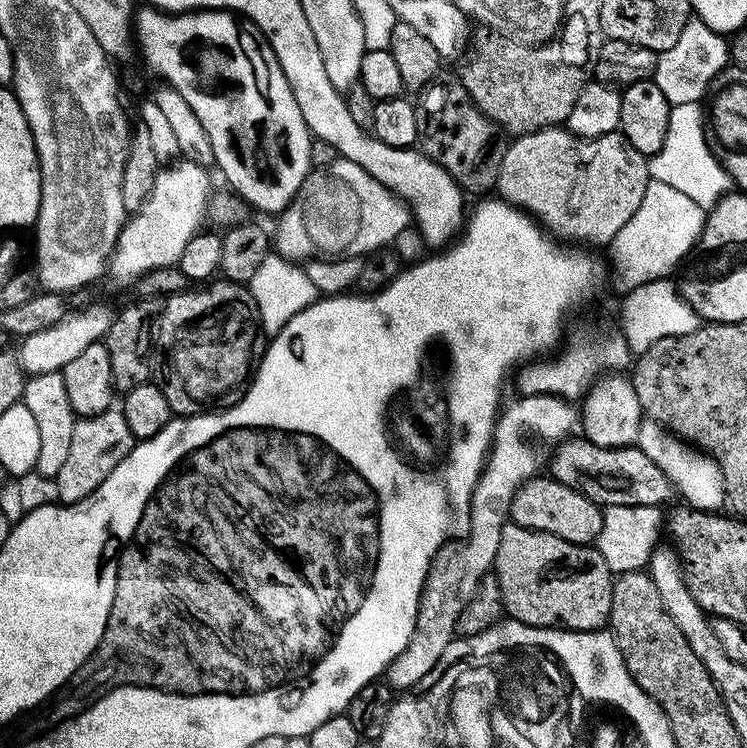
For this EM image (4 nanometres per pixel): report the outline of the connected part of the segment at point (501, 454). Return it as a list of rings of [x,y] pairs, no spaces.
[[[521,395],[517,399],[505,408],[503,405],[499,413],[496,428],[492,432],[492,447],[484,471],[480,473],[480,480],[472,491],[470,522],[466,533],[468,544],[457,554],[455,564],[449,566],[445,576],[439,570],[431,573],[430,587],[420,598],[420,613],[416,615],[414,634],[406,650],[402,650],[402,654],[398,654],[398,658],[394,658],[392,665],[386,669],[387,683],[393,689],[415,689],[412,688],[415,684],[423,685],[433,675],[431,672],[437,671],[446,646],[450,646],[450,642],[456,636],[455,617],[462,614],[462,610],[468,605],[468,599],[476,593],[480,579],[493,571],[498,554],[498,542],[509,519],[508,511],[514,494],[521,484],[531,480],[538,472],[536,452],[524,439],[527,436],[537,436],[540,440],[560,442],[571,437],[581,427],[581,413],[569,401],[559,396]]]

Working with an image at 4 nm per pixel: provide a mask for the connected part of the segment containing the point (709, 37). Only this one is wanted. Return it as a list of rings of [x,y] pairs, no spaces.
[[[690,18],[686,26],[682,26],[682,34],[678,42],[674,42],[670,50],[657,55],[654,79],[658,90],[666,94],[669,104],[701,103],[709,95],[716,75],[729,67],[729,64],[729,41],[721,33],[710,30],[706,22],[702,22],[699,18]]]

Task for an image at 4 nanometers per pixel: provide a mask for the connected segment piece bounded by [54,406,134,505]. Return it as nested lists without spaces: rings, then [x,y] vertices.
[[[113,406],[102,414],[81,416],[74,426],[74,438],[70,441],[70,451],[66,454],[66,463],[54,478],[56,484],[55,499],[61,505],[77,504],[85,500],[106,478],[110,478],[110,470],[132,453],[134,437],[130,425],[126,423],[123,411]]]

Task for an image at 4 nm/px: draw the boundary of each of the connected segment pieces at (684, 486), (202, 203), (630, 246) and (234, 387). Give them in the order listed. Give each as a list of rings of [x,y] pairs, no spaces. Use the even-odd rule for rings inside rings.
[[[645,419],[641,428],[638,430],[636,444],[642,450],[642,454],[646,454],[650,457],[653,462],[662,469],[662,474],[666,474],[666,478],[670,478],[673,489],[675,489],[679,495],[681,492],[681,494],[688,499],[685,501],[687,501],[691,507],[701,510],[716,510],[719,509],[718,506],[720,503],[722,505],[725,503],[724,475],[715,460],[713,460],[708,453],[692,447],[691,444],[687,444],[687,442],[681,440],[679,436],[674,435],[673,432],[667,432],[658,422],[649,419]]]
[[[185,159],[179,163],[169,163],[157,171],[146,202],[124,221],[124,229],[110,261],[110,276],[112,272],[113,278],[120,284],[131,285],[148,272],[179,265],[186,242],[205,227],[214,195],[212,180],[208,177],[209,169]]]
[[[649,179],[642,206],[634,210],[634,218],[618,230],[610,245],[612,264],[622,289],[629,290],[671,277],[671,272],[675,273],[681,267],[682,261],[699,242],[705,219],[705,208],[698,206],[689,195],[664,182]]]
[[[208,282],[203,286],[192,286],[183,292],[173,292],[171,296],[164,300],[164,315],[160,317],[160,322],[154,337],[154,348],[160,352],[160,361],[157,359],[154,364],[154,380],[160,385],[162,394],[166,394],[166,402],[170,402],[170,410],[176,416],[201,416],[204,412],[219,412],[225,408],[232,408],[241,398],[248,393],[248,386],[254,379],[254,373],[258,367],[258,361],[264,355],[266,347],[266,337],[264,329],[260,327],[260,315],[258,306],[254,302],[252,295],[248,293],[247,287],[235,282]]]

